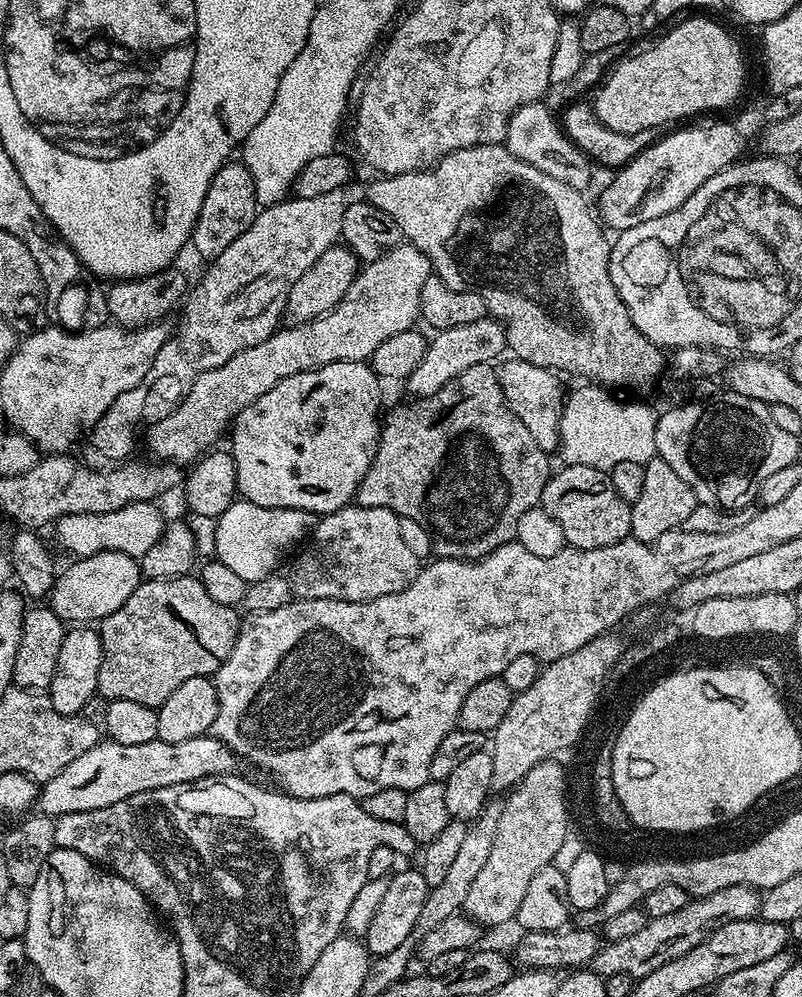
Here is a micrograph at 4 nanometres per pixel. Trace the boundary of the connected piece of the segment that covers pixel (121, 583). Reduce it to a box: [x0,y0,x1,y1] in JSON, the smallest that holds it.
[50,552,142,626]

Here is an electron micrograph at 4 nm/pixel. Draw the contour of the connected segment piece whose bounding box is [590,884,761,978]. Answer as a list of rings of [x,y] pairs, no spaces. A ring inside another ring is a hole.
[[[743,884],[726,886],[726,890],[689,899],[688,904],[682,906],[682,910],[674,910],[674,914],[666,914],[662,918],[649,919],[639,934],[622,938],[622,942],[605,943],[599,954],[592,959],[591,971],[602,977],[630,974],[633,978],[639,978],[654,974],[654,970],[690,954],[690,950],[697,948],[711,932],[726,926],[726,922],[757,919],[760,914],[760,898],[761,893],[757,889]]]

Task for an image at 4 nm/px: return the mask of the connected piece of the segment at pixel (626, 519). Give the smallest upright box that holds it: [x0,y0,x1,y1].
[539,464,632,550]

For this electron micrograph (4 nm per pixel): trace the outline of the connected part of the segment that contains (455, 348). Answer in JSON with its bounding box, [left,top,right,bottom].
[406,318,505,397]

